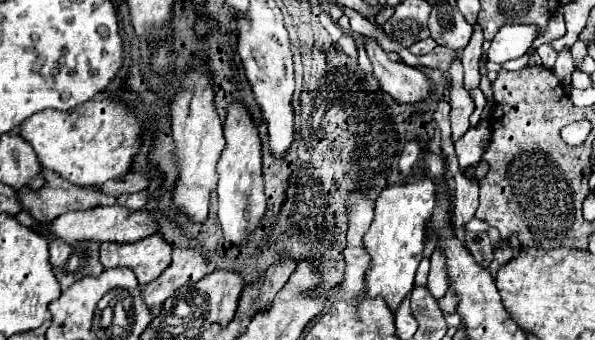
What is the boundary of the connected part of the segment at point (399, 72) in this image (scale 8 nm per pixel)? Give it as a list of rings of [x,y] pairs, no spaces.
[[[367,38],[365,50],[373,64],[373,74],[381,84],[381,90],[387,92],[391,98],[403,104],[413,104],[423,102],[433,94],[433,82],[421,68],[391,62],[373,38]]]

